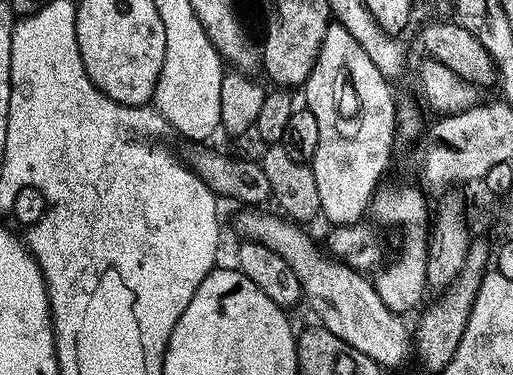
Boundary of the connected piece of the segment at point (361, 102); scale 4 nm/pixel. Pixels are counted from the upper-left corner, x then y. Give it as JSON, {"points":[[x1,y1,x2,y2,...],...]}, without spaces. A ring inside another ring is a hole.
{"points":[[334,22,328,23,321,50,315,59,313,70,307,83,302,85,301,92,307,95,305,107,317,118,317,150,310,160,313,178,317,178,317,198,322,219,328,220,328,225,355,224,364,219,370,209,371,201,380,187,379,179,387,168,391,147,397,141,397,125,395,109,397,99,391,93,392,85,373,66,369,54,357,46,353,34,345,30,345,26]]}

